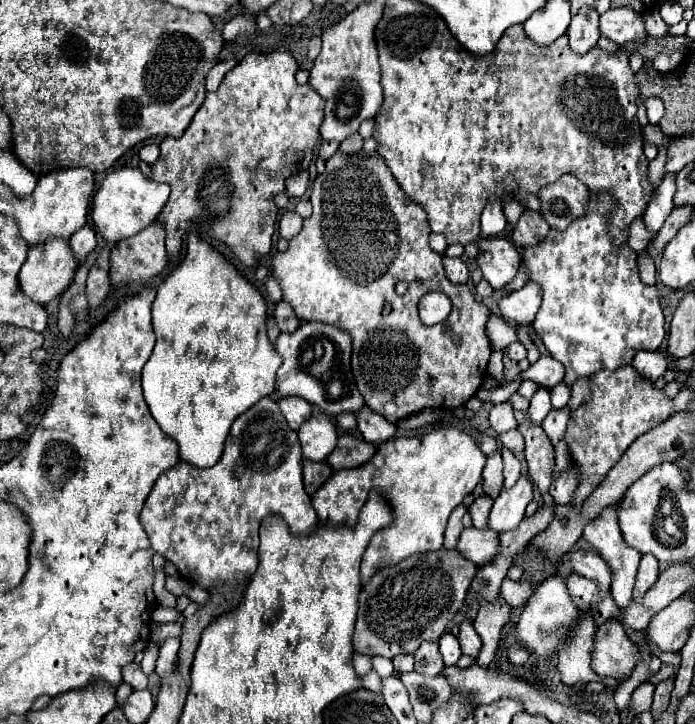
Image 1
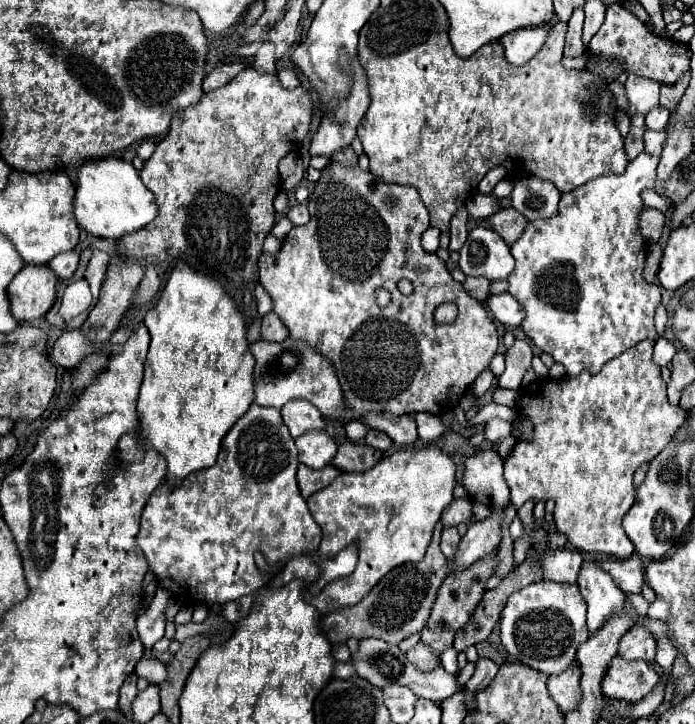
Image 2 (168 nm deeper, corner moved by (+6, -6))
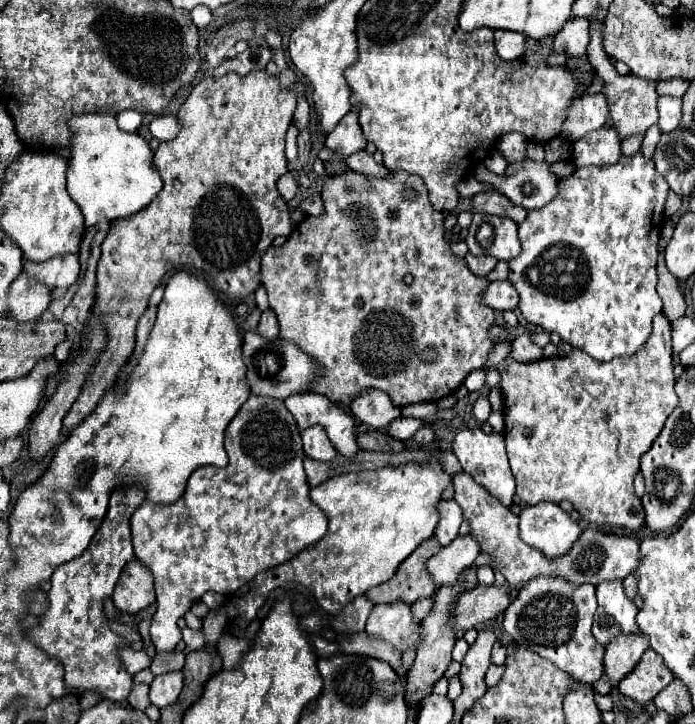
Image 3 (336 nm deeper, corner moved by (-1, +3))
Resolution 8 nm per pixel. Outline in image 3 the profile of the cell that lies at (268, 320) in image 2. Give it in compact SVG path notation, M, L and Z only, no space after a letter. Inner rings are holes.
M273 309L263 311L257 333L263 333L263 337L267 337L267 339L277 339L279 337L279 323L277 323L277 317L275 317Z

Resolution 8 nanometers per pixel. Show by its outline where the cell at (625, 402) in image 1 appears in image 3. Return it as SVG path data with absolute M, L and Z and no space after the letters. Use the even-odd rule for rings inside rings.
M663 313L653 319L649 339L633 355L603 363L581 349L573 349L567 357L511 363L509 369L501 373L501 389L507 399L505 447L511 471L517 479L517 497L527 505L537 505L539 501L569 501L585 521L605 525L611 531L637 533L645 523L645 511L633 491L633 479L639 471L641 455L651 449L667 417L679 405L673 387L671 327Z

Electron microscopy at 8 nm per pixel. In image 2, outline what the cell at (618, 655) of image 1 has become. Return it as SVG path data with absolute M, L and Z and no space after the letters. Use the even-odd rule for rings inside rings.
M620 656L612 658L608 674L602 680L602 692L608 698L638 702L658 684L658 674L652 664L644 660L628 662Z

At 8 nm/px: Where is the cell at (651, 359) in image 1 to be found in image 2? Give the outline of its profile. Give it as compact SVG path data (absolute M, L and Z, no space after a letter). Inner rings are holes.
M658 338L656 346L654 346L654 362L658 366L668 366L672 362L674 354L676 354L676 346L666 338Z

